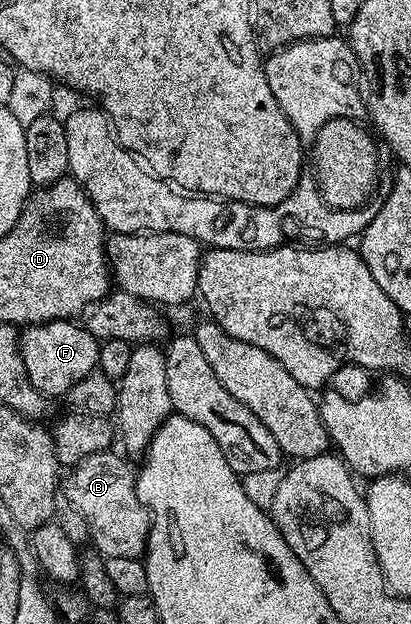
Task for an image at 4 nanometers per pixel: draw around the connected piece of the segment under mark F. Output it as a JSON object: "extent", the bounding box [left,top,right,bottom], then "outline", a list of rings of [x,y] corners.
{"extent":[19,319,99,398],"outline":[[[72,319],[52,320],[46,324],[30,324],[20,333],[19,343],[23,366],[27,370],[29,381],[47,398],[64,397],[71,390],[71,386],[79,382],[79,378],[87,378],[87,374],[91,374],[98,367],[99,341],[97,337],[89,333],[88,327],[81,325],[80,328]]]}

